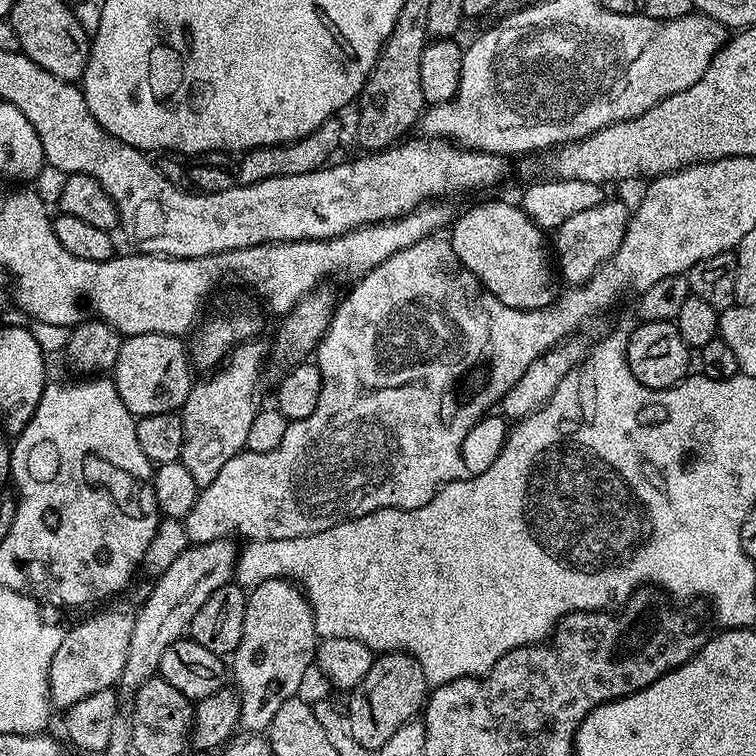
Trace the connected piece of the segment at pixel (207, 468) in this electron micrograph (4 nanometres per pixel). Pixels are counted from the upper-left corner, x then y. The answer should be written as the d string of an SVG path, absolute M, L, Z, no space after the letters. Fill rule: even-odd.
M239 352L231 357L232 364L230 360L212 374L217 376L210 377L205 384L193 383L182 409L180 421L184 436L180 440L179 463L186 466L197 489L210 486L224 463L245 451L246 433L254 415L252 391L256 388L260 360L252 352Z

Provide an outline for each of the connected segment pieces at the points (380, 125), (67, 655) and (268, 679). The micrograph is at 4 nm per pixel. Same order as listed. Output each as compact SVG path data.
M396 40L391 41L392 44L384 44L376 60L376 69L368 76L364 90L358 97L360 125L356 128L356 140L368 154L382 152L403 141L415 124L417 127L426 108L420 81L420 56L425 47L420 40L416 40L416 44L404 44L404 40L400 40L400 44L396 44Z
M108 608L105 612L96 612L93 616L86 617L81 624L65 631L62 646L58 646L58 654L54 654L54 662L48 675L50 700L55 707L57 704L60 710L66 710L69 705L98 690L112 688L121 679L123 667L127 664L135 620L136 617L131 611L128 613L120 608Z
M264 580L247 593L242 638L230 656L230 676L236 679L234 688L240 701L238 724L248 731L245 733L263 733L270 726L274 714L278 714L282 702L301 691L300 683L308 667L313 667L317 643L312 606L295 583Z

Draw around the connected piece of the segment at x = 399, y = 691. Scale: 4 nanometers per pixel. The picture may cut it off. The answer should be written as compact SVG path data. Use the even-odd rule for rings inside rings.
M385 652L372 661L366 678L351 689L346 705L347 718L353 738L367 750L379 750L386 746L404 724L417 719L430 695L428 679L422 674L422 666L404 652Z

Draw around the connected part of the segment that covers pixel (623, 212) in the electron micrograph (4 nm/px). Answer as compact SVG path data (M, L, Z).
M605 202L598 207L582 210L582 214L574 214L570 218L566 218L566 222L562 222L560 227L555 229L554 256L566 270L568 281L587 281L601 267L599 264L608 255L609 259L619 249L620 240L624 237L624 230L628 225L629 215L629 205Z

